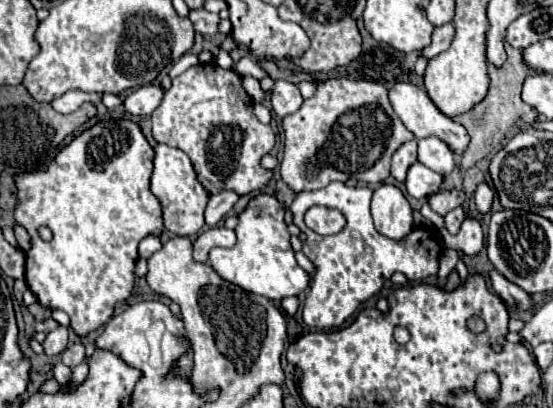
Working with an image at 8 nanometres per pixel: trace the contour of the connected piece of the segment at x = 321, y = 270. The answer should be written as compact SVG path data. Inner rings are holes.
M339 181L329 183L319 191L303 191L295 197L289 211L293 213L293 223L307 235L303 243L303 253L315 265L315 273L311 275L311 287L303 305L303 321L307 327L317 331L339 329L369 297L377 295L383 289L383 283L397 271L405 273L409 281L423 281L431 275L437 275L441 243L437 229L417 227L403 241L393 241L375 231L371 219L371 187L347 187ZM313 205L325 205L341 209L347 217L347 227L337 233L323 237L311 229L305 229L303 215Z

